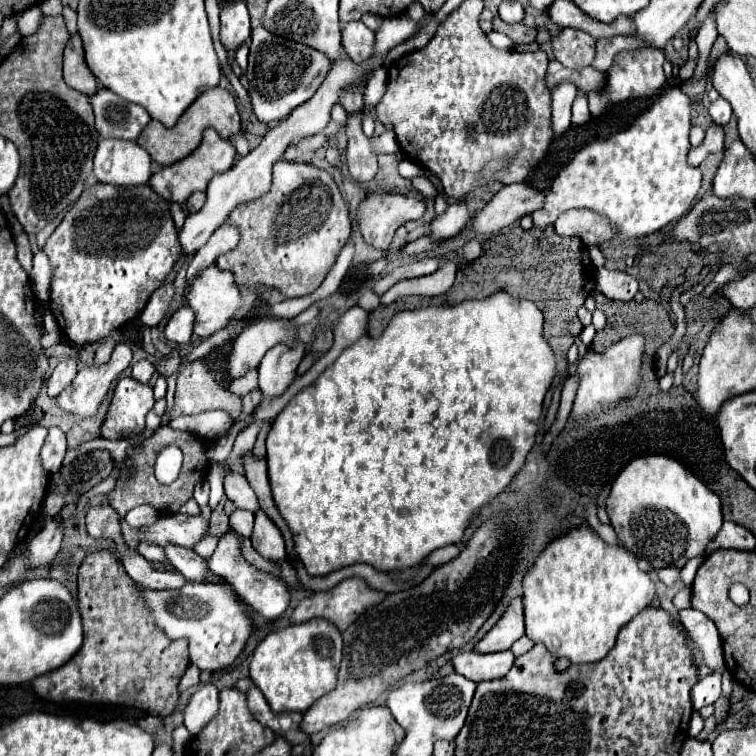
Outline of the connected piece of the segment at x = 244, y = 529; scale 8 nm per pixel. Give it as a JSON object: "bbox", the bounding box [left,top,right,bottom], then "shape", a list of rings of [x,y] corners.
{"bbox":[230,509,254,537],"shape":[[[236,509],[230,515],[230,529],[236,531],[238,535],[242,535],[242,537],[250,537],[252,529],[254,529],[254,515],[248,513],[248,511]]]}

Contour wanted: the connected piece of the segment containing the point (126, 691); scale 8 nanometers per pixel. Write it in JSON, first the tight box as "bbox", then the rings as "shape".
{"bbox":[32,551,190,715],"shape":[[[98,551],[84,559],[78,573],[78,607],[84,625],[84,645],[68,665],[54,669],[46,675],[40,675],[32,681],[36,695],[46,701],[66,703],[66,701],[84,701],[84,703],[114,703],[114,705],[132,705],[138,701],[138,709],[156,715],[170,715],[178,701],[178,683],[184,671],[190,665],[188,659],[188,641],[164,637],[144,605],[142,597],[134,589],[134,581],[126,575],[124,567],[116,561],[110,551]]]}

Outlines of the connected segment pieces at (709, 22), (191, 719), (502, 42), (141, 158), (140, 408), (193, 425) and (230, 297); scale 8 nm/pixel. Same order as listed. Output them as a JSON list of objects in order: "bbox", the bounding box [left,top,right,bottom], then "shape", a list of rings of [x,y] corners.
[{"bbox":[694,13,718,77],"shape":[[[708,13],[708,17],[704,19],[698,35],[696,35],[696,43],[698,43],[698,49],[700,49],[700,61],[698,61],[698,67],[694,71],[694,77],[702,77],[706,73],[706,63],[708,63],[708,55],[710,55],[710,49],[714,45],[718,37],[718,31],[716,31],[716,21],[714,21],[714,15]]]},{"bbox":[184,683,218,735],"shape":[[[204,683],[196,689],[184,709],[184,725],[190,735],[196,735],[206,721],[218,711],[218,689],[212,683]]]},{"bbox":[488,31,514,49],"shape":[[[490,31],[490,33],[488,33],[488,39],[490,39],[490,43],[492,43],[494,47],[498,47],[498,49],[512,49],[512,47],[514,47],[512,39],[510,39],[508,35],[504,35],[504,33],[498,33],[498,31]]]},{"bbox":[94,139,152,185],"shape":[[[102,139],[94,155],[94,175],[98,177],[100,183],[110,183],[110,185],[146,185],[152,177],[150,165],[152,159],[148,151],[142,149],[136,141]]]},{"bbox":[102,377,152,439],"shape":[[[122,377],[116,385],[106,421],[102,423],[102,437],[122,439],[126,433],[142,433],[146,415],[152,407],[152,387],[138,383],[132,377]]]},{"bbox":[170,411,232,437],"shape":[[[208,411],[202,415],[180,415],[170,421],[172,429],[198,433],[202,437],[222,437],[230,427],[232,419],[224,411]]]},{"bbox":[188,265,244,335],"shape":[[[212,265],[212,269],[204,271],[192,283],[192,289],[188,289],[188,305],[196,313],[194,333],[196,335],[212,335],[218,329],[224,329],[232,321],[232,317],[238,313],[238,309],[240,309],[242,303],[244,303],[244,299],[242,299],[242,293],[240,293],[238,285],[234,283],[232,273],[226,273],[226,271],[218,269],[216,265]]]}]

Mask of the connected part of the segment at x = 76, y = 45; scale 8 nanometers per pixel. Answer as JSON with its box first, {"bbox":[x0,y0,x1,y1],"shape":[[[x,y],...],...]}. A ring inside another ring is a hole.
{"bbox":[64,35,100,97],"shape":[[[78,35],[70,37],[64,51],[64,81],[68,87],[84,93],[86,97],[92,97],[100,89],[98,79],[86,65],[82,39]]]}

